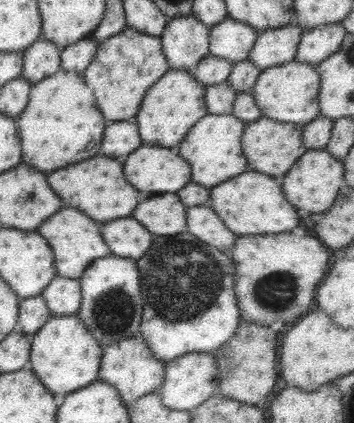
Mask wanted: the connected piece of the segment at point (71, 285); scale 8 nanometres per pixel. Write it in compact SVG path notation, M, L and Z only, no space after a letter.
M54 277L40 294L54 317L76 315L82 304L79 279Z

